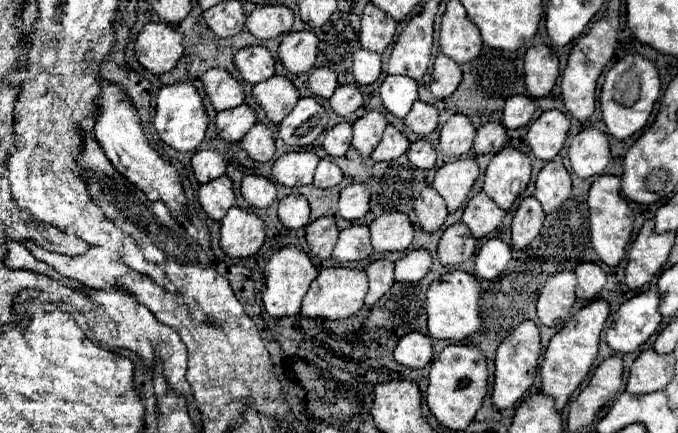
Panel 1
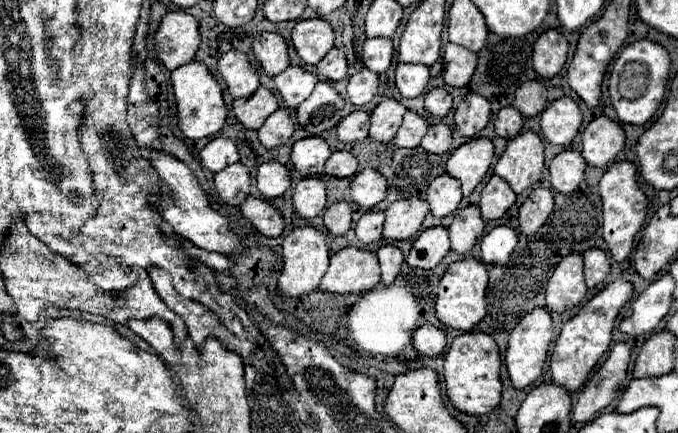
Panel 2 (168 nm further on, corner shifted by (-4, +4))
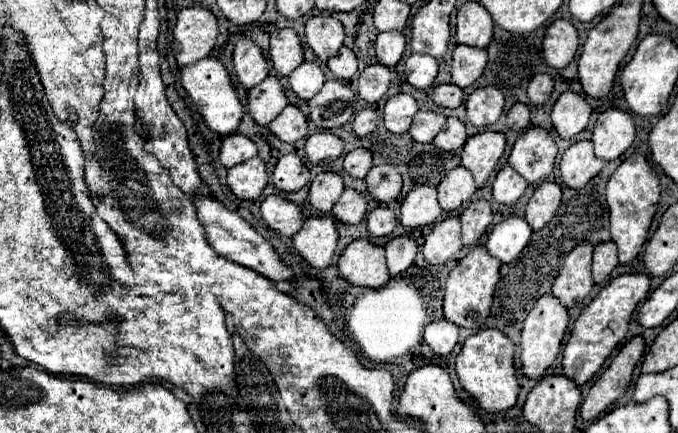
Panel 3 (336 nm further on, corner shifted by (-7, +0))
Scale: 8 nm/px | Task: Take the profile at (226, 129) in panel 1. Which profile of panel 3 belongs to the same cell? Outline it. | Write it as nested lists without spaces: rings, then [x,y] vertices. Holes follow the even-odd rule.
[[[268,76],[262,84],[258,84],[248,92],[250,116],[260,126],[268,126],[286,106],[288,106],[288,100],[286,100],[284,88],[274,76]]]

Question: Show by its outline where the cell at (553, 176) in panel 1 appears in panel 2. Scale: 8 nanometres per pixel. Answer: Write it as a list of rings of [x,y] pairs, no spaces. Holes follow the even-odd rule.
[[[563,150],[549,164],[551,186],[565,194],[573,192],[579,186],[579,182],[583,180],[585,168],[587,168],[587,164],[579,150]]]

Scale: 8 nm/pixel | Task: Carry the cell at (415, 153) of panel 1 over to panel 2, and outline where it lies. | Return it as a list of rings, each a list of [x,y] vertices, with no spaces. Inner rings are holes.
[[[439,122],[439,124],[433,124],[429,128],[429,132],[425,134],[425,138],[421,140],[421,146],[427,150],[427,152],[433,152],[433,154],[445,154],[449,150],[453,142],[453,132],[447,124]]]

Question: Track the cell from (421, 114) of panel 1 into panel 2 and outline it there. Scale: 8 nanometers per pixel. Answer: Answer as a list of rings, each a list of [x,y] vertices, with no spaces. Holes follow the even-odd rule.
[[[433,88],[425,94],[425,110],[431,116],[443,118],[451,110],[451,106],[453,106],[453,98],[445,88]]]

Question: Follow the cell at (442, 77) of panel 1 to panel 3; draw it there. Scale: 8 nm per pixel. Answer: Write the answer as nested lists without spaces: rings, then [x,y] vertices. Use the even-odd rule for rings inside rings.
[[[456,46],[452,54],[452,82],[460,88],[472,86],[480,74],[484,72],[484,66],[488,62],[488,52],[472,46]]]

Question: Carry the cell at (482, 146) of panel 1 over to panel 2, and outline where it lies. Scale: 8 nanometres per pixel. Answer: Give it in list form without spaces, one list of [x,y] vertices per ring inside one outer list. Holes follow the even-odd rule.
[[[507,106],[507,108],[499,110],[497,120],[495,120],[497,136],[513,138],[513,136],[517,136],[521,132],[521,128],[523,128],[523,116],[521,116],[521,112],[517,112],[517,108]]]

